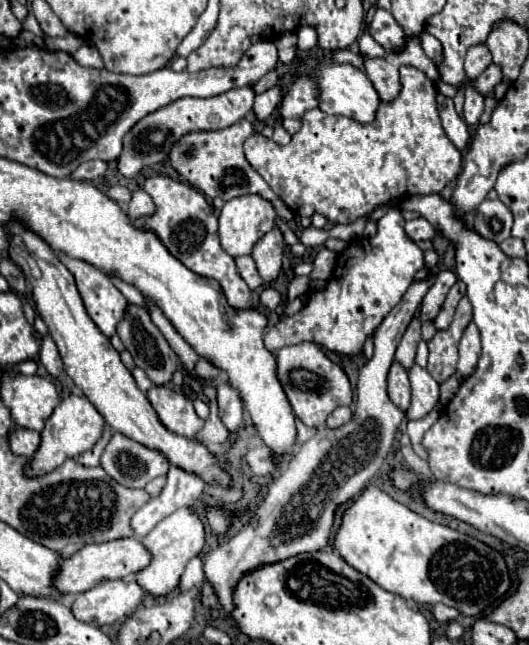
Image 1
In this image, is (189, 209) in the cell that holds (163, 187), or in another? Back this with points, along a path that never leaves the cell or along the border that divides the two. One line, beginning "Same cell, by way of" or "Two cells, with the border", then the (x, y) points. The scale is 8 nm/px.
Same cell, by way of (173, 205)

